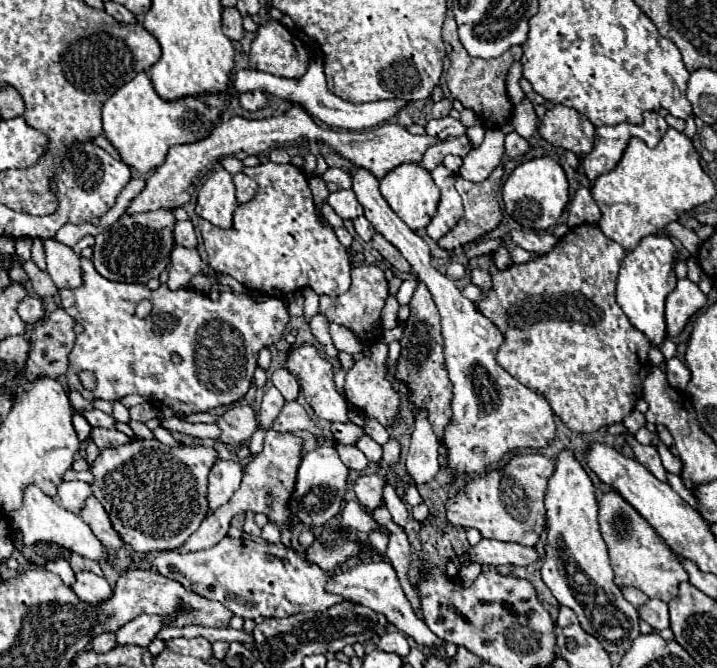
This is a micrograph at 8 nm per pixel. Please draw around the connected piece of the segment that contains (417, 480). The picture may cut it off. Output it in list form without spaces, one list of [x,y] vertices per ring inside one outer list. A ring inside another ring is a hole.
[[[419,411],[415,419],[415,431],[411,435],[409,451],[405,455],[405,469],[413,485],[433,481],[439,471],[439,441],[425,419],[425,411]]]

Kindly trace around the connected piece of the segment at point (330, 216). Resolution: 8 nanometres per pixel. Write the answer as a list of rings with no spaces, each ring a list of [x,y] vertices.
[[[325,201],[323,205],[321,205],[321,209],[323,209],[323,217],[329,221],[329,225],[333,227],[333,229],[337,229],[337,227],[343,227],[343,219],[329,207],[329,203]]]

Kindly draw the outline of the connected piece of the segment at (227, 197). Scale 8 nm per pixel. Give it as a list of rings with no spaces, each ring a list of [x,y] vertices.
[[[225,169],[215,171],[201,187],[197,197],[197,215],[215,227],[229,229],[233,225],[233,213],[237,209],[235,185]]]

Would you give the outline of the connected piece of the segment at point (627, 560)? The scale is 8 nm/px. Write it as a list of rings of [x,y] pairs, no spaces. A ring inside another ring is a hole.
[[[607,491],[599,501],[599,527],[603,541],[609,551],[609,559],[615,573],[615,585],[635,587],[649,597],[657,597],[661,601],[669,601],[677,595],[677,587],[681,581],[687,581],[687,571],[675,553],[663,543],[663,539],[655,533],[655,529],[637,513],[633,505],[629,505],[617,491]],[[633,553],[643,553],[633,563]]]

